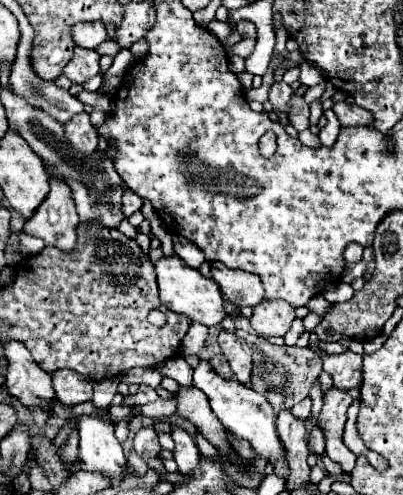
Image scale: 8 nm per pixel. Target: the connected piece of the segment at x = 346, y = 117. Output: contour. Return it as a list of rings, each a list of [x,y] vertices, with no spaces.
[[[346,101],[334,103],[332,111],[336,113],[336,117],[338,117],[338,121],[342,123],[342,127],[348,127],[348,125],[350,125],[350,127],[358,127],[358,125],[368,127],[368,125],[374,123],[372,113],[368,113],[366,109],[358,107],[356,103],[346,103]]]

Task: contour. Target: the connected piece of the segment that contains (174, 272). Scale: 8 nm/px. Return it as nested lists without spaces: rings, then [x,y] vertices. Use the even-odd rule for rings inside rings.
[[[178,255],[174,257],[162,257],[160,261],[156,261],[156,277],[158,277],[158,289],[160,289],[160,303],[176,313],[186,315],[190,321],[202,323],[206,327],[218,325],[224,315],[224,299],[220,293],[220,287],[216,285],[216,281],[202,277],[196,269],[188,267]]]

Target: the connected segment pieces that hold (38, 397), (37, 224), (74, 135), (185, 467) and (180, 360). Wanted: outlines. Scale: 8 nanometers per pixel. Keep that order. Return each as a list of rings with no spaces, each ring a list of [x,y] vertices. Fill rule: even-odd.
[[[20,341],[4,343],[4,357],[8,359],[6,387],[8,391],[20,399],[22,405],[42,405],[48,409],[48,401],[54,399],[54,389],[48,373],[32,361],[32,355]]]
[[[50,175],[50,193],[34,215],[26,219],[22,231],[30,237],[40,237],[46,245],[68,251],[76,243],[76,225],[78,213],[72,189],[66,179]]]
[[[88,113],[72,117],[70,125],[66,125],[66,139],[80,155],[92,155],[98,149],[98,131],[90,123]]]
[[[172,427],[172,439],[176,441],[174,461],[178,463],[180,473],[190,473],[200,463],[200,453],[198,453],[192,437],[180,427]]]
[[[182,355],[170,357],[168,361],[164,361],[164,365],[160,365],[160,371],[162,371],[162,375],[176,379],[180,387],[192,385],[192,367],[186,363],[186,359]]]

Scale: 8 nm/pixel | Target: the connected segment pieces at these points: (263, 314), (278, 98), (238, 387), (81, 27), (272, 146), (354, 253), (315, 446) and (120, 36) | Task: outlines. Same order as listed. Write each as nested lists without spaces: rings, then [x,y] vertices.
[[[260,301],[250,317],[252,329],[262,337],[284,337],[294,321],[294,307],[286,301]]]
[[[274,81],[268,101],[270,101],[270,105],[272,105],[274,109],[278,109],[278,111],[282,111],[282,113],[288,113],[288,101],[290,101],[292,95],[294,95],[294,89],[292,89],[290,85],[286,85],[284,81],[280,81],[280,83]]]
[[[200,361],[200,365],[196,367],[194,371],[194,385],[198,389],[202,389],[208,399],[210,399],[210,407],[212,411],[216,413],[216,417],[220,419],[220,423],[230,431],[234,433],[236,439],[242,439],[242,441],[248,441],[252,451],[256,453],[256,457],[260,459],[266,459],[270,463],[276,463],[276,461],[282,461],[286,459],[286,447],[284,443],[280,441],[278,437],[278,431],[276,431],[276,415],[274,415],[274,409],[272,405],[266,401],[264,395],[256,393],[254,389],[238,383],[236,379],[234,381],[226,381],[226,379],[220,379],[208,361]]]
[[[76,23],[72,29],[72,37],[76,45],[96,49],[100,43],[108,39],[104,23]]]
[[[272,131],[265,133],[259,140],[259,152],[265,158],[271,157],[276,149],[276,136]]]
[[[348,243],[346,249],[344,249],[344,259],[346,259],[348,263],[360,261],[360,259],[362,259],[362,245],[358,245],[358,243]]]
[[[318,425],[308,435],[308,447],[310,447],[312,453],[324,455],[324,447],[326,447],[326,443],[324,443],[324,431]]]
[[[140,1],[140,3],[128,3],[124,13],[124,25],[116,29],[116,43],[124,49],[128,49],[132,43],[140,41],[148,29],[156,23],[156,7],[152,1]]]

